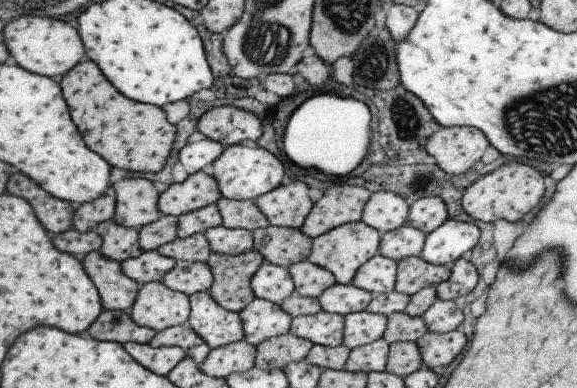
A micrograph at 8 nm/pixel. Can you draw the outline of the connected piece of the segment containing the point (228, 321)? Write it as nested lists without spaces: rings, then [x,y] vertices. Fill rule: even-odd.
[[[204,291],[191,296],[191,317],[188,320],[212,350],[245,338],[245,323],[241,313],[229,311]]]

